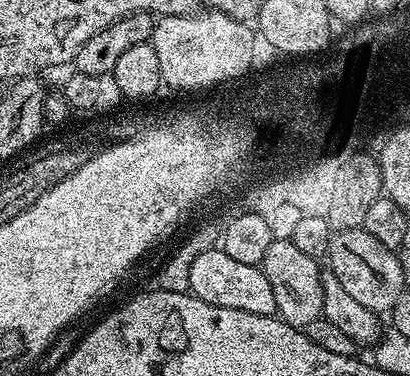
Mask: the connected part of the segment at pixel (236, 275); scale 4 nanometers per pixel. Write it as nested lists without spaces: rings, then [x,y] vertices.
[[[207,247],[193,260],[189,292],[203,299],[203,303],[215,303],[215,307],[231,307],[235,311],[251,311],[268,317],[277,313],[275,294],[263,269],[231,259],[231,255],[224,253],[220,247]]]

